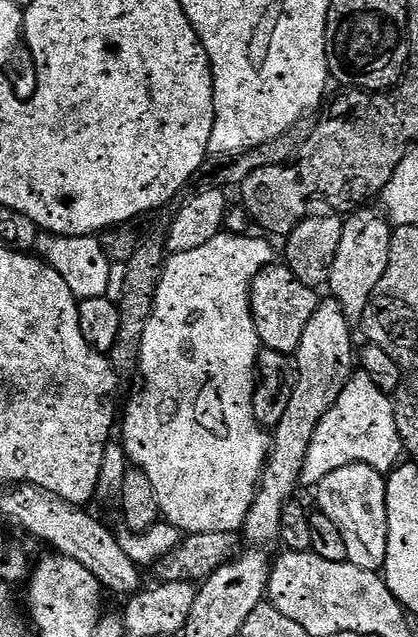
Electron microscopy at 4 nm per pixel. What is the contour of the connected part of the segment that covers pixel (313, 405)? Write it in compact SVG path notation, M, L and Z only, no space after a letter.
M330 296L320 301L317 312L313 312L306 325L305 336L293 355L297 371L293 400L289 400L289 408L285 416L281 416L281 424L273 427L271 453L245 523L245 538L247 534L248 540L255 546L271 546L279 542L283 513L296 497L295 489L300 489L313 432L317 432L317 424L321 424L325 412L337 404L345 384L356 373L357 346L351 343L351 330L352 323L348 322L345 312L341 312L341 304Z

